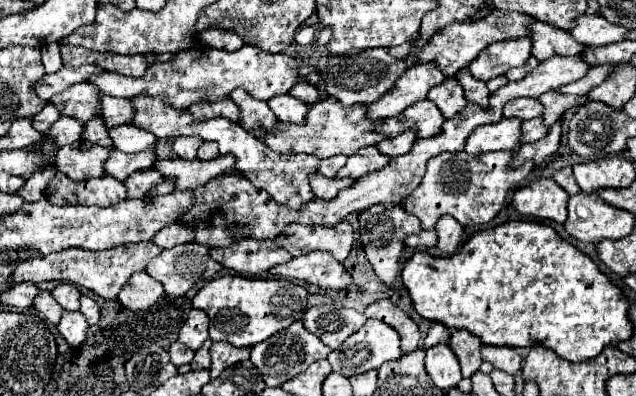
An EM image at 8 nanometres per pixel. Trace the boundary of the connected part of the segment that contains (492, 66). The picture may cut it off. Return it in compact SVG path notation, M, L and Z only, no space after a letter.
M522 37L514 41L498 41L486 49L468 65L474 79L490 81L494 77L506 75L506 71L520 67L528 61L532 51L532 39Z

